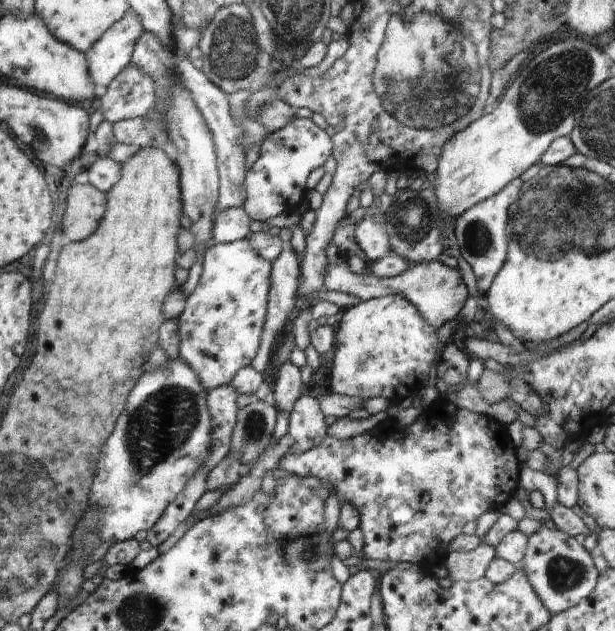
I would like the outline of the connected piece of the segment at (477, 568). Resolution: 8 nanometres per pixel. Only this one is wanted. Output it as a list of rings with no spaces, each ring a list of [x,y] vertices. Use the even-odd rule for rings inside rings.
[[[480,542],[470,552],[448,552],[444,565],[453,581],[470,582],[486,575],[489,563],[496,557],[496,548]]]

